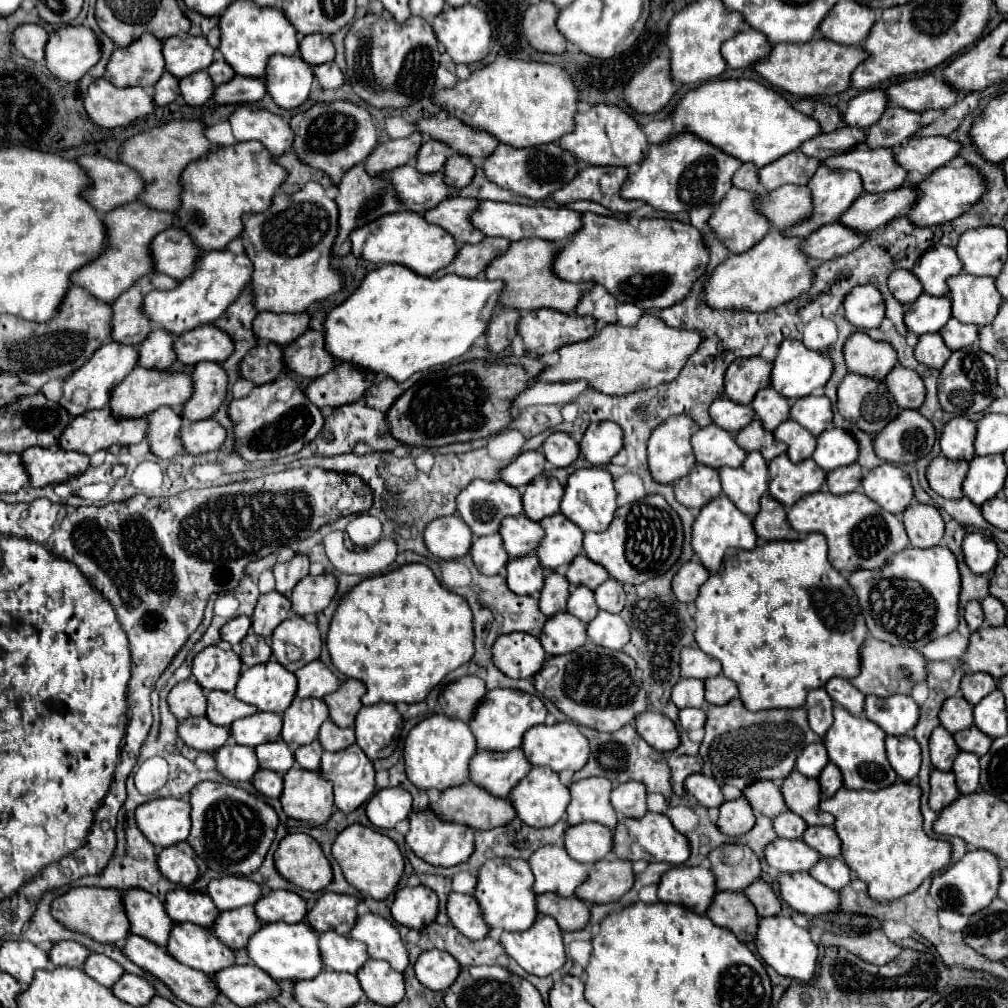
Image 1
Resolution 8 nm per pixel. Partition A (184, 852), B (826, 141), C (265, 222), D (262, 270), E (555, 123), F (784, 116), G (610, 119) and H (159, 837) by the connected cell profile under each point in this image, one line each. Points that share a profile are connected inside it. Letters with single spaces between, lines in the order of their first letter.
A
B
C D
E
F
G
H

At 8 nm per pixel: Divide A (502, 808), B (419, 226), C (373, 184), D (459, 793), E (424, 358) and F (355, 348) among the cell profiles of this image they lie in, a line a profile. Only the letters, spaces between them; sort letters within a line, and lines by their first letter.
A D
B
C
E F

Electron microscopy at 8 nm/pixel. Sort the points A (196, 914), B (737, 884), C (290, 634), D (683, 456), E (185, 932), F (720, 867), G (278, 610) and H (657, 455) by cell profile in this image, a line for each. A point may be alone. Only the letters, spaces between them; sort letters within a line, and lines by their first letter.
A
B F
C
D H
E
G

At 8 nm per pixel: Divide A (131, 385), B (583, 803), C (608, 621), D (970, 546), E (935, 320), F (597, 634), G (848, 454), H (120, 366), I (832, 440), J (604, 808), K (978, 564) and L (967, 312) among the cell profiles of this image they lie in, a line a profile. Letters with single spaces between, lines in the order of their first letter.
A
B J
C F
D K
E
G I
H
L

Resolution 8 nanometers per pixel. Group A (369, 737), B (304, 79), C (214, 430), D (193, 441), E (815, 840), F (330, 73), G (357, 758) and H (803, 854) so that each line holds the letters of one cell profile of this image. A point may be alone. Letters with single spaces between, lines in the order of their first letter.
A
B
C D
E
F
G
H

